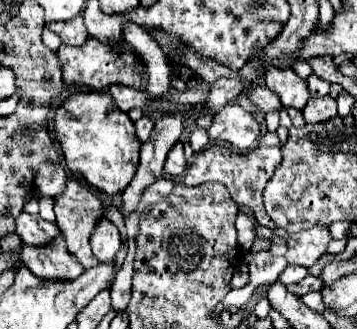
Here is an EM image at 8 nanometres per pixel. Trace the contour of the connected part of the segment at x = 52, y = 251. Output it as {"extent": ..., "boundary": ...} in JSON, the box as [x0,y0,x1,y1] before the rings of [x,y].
{"extent":[21,234,83,280],"boundary":[[[63,234],[47,246],[21,246],[21,258],[23,264],[39,278],[65,280],[83,274],[83,266],[67,252]]]}

